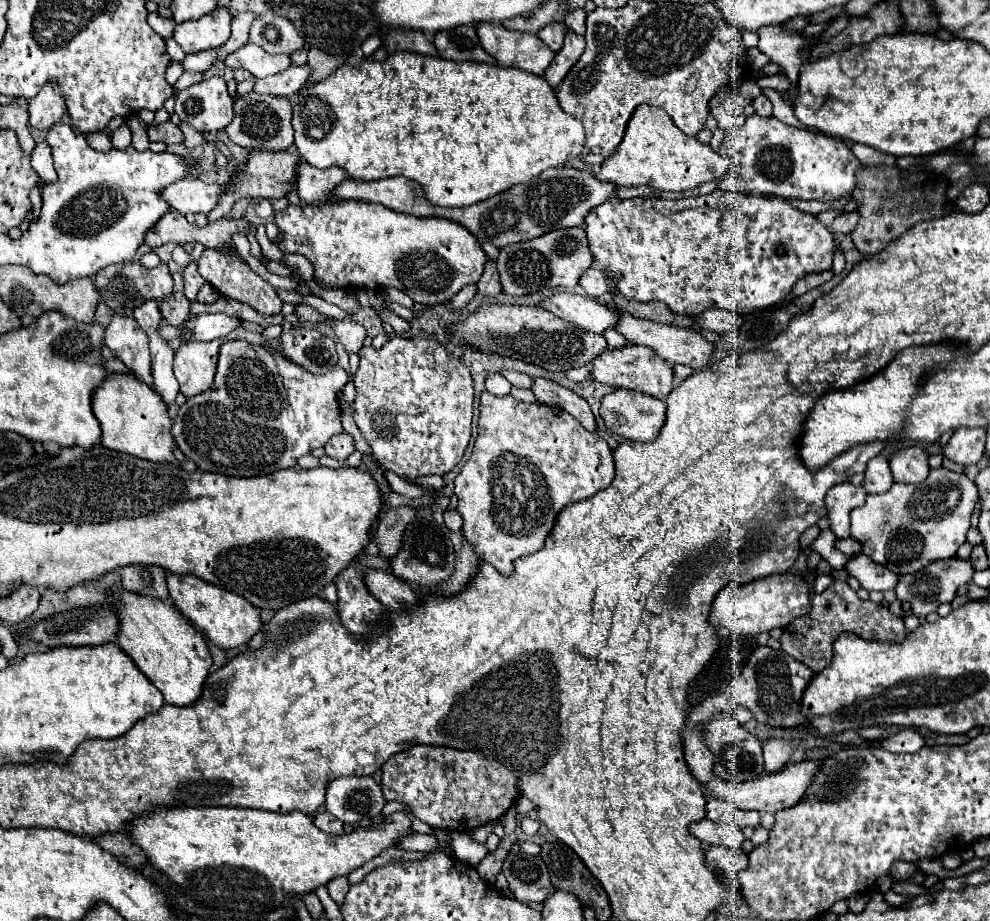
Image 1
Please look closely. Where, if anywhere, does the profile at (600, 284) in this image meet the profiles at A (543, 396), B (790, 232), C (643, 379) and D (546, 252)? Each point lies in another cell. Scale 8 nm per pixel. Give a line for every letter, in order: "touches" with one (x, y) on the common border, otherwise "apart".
A: apart
B: touches (601, 269)
C: apart
D: touches (583, 272)

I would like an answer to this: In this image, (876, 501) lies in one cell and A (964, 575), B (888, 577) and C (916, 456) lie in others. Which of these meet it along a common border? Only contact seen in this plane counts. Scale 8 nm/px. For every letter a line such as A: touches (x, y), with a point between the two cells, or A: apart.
A: touches (926, 565)
B: touches (880, 563)
C: touches (914, 483)

